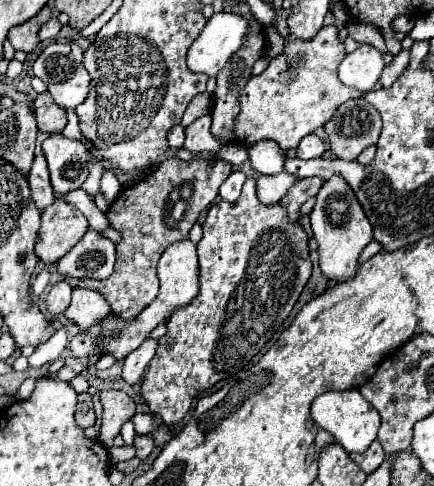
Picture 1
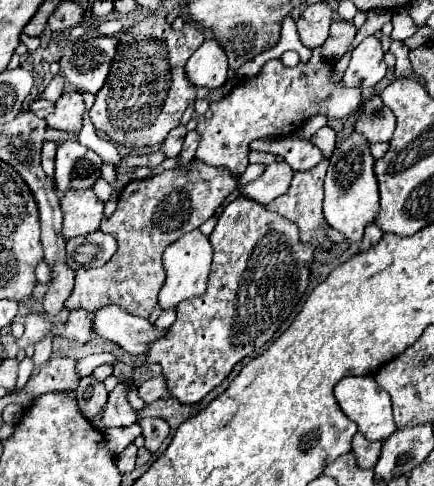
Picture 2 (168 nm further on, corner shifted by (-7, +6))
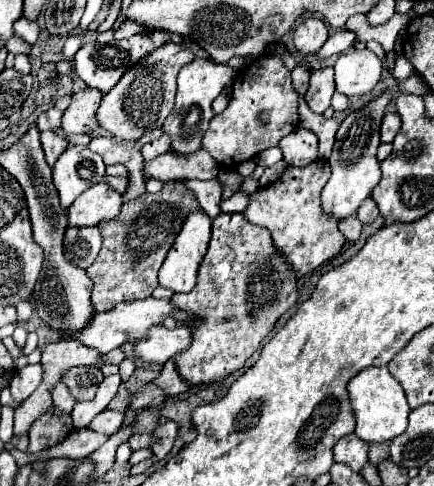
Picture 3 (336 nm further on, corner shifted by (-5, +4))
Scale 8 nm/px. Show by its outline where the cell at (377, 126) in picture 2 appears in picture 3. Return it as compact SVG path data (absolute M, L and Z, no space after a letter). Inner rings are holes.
M387 112L381 122L381 142L393 142L399 128L401 128L401 118L395 112Z

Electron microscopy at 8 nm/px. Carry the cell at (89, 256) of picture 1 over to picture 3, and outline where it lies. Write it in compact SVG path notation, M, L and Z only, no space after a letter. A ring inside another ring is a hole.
M67 228L65 230L65 258L77 266L77 268L87 268L99 254L101 248L101 234L99 228Z

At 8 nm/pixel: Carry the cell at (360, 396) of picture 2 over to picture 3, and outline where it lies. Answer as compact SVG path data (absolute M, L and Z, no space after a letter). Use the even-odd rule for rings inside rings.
M369 368L359 372L355 378L347 384L349 392L349 404L353 410L353 416L357 420L355 436L359 436L363 442L379 444L397 438L407 428L407 416L411 412L405 392L401 384L389 374L387 368Z

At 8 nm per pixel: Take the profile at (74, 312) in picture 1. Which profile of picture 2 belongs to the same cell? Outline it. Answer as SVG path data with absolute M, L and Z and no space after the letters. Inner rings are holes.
M115 304L93 312L93 326L101 338L109 338L133 356L147 356L151 344L167 336L167 330L157 330L153 322L133 316Z

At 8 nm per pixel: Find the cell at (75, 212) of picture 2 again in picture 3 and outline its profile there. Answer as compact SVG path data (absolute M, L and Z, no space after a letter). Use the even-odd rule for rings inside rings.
M99 182L85 190L67 208L69 226L97 226L101 220L111 220L121 210L121 194L111 190L105 182Z

